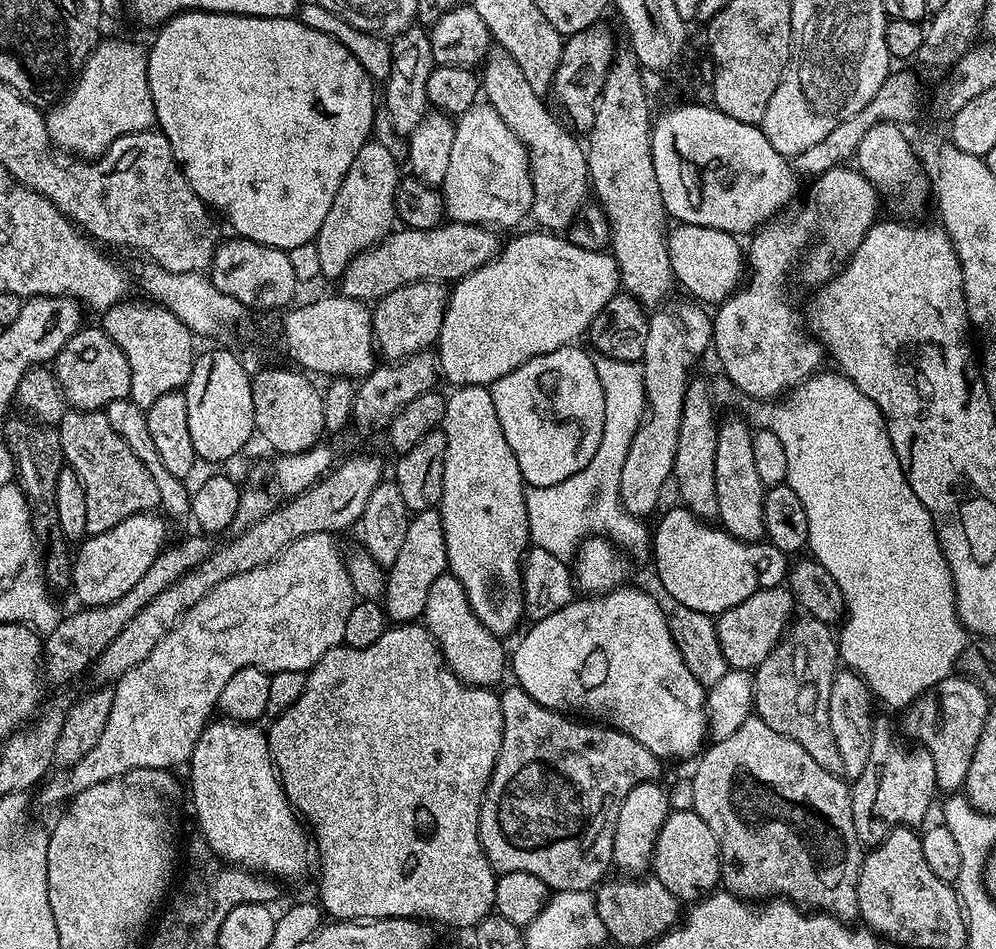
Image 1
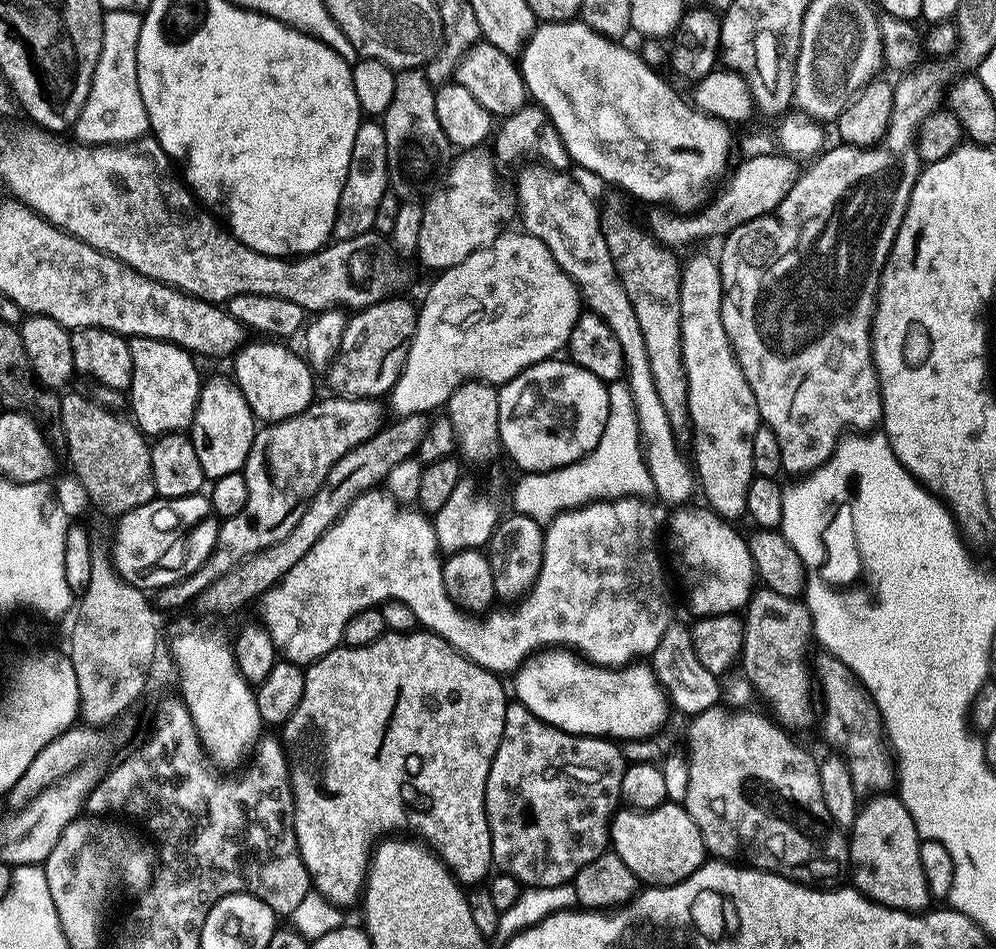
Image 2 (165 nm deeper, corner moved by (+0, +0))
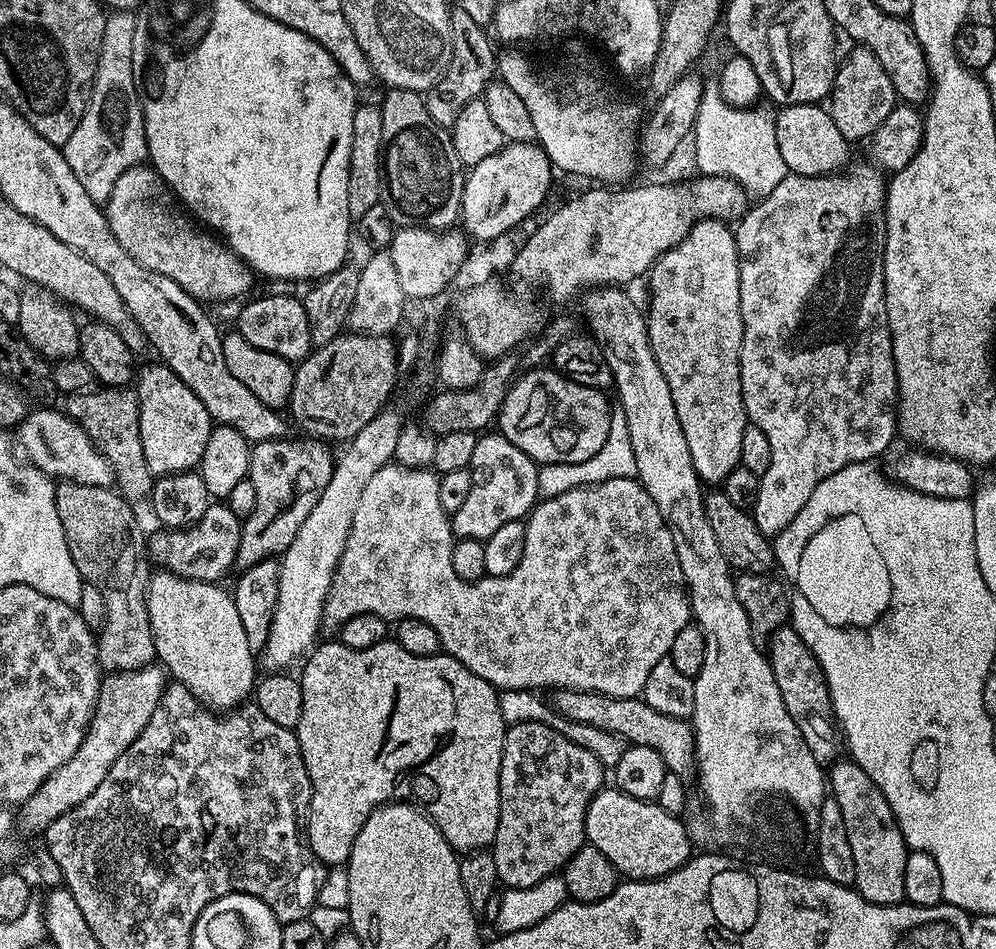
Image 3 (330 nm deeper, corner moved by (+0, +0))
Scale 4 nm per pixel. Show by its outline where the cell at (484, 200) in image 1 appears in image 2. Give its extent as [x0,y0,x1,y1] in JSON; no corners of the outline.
[416,147,513,270]

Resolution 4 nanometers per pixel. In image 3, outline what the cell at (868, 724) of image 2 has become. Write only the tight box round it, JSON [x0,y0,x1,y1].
[766,626,842,765]

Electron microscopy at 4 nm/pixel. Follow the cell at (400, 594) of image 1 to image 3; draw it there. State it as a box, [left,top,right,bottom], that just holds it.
[450,435,540,541]

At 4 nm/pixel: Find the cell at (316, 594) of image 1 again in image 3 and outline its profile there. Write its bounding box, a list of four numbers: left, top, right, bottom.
[323,462,690,698]

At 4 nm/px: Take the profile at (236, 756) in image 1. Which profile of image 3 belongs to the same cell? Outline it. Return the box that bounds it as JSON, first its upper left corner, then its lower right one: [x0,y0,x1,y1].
[146,570,258,710]

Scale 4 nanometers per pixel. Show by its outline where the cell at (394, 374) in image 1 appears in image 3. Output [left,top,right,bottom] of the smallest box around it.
[235,438,334,570]

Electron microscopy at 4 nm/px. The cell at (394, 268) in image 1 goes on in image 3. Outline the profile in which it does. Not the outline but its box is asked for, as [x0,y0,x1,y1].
[106,166,254,302]

